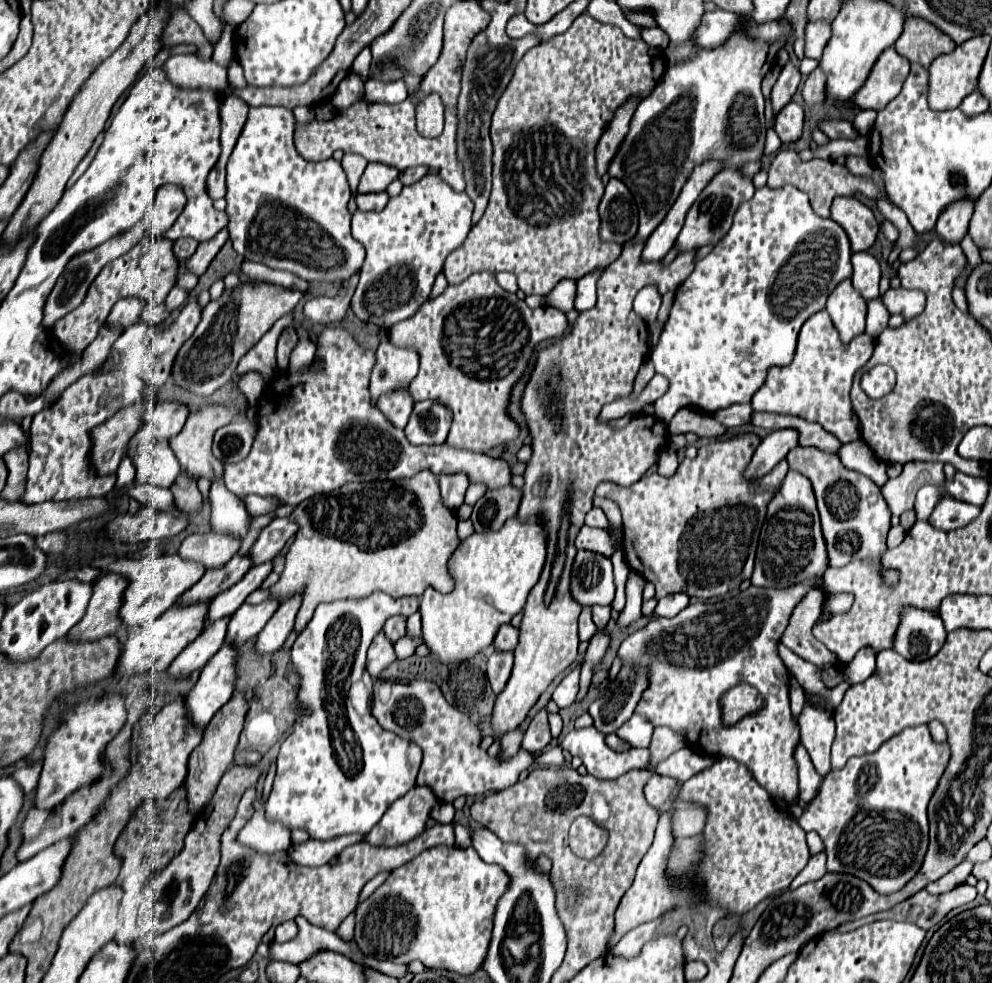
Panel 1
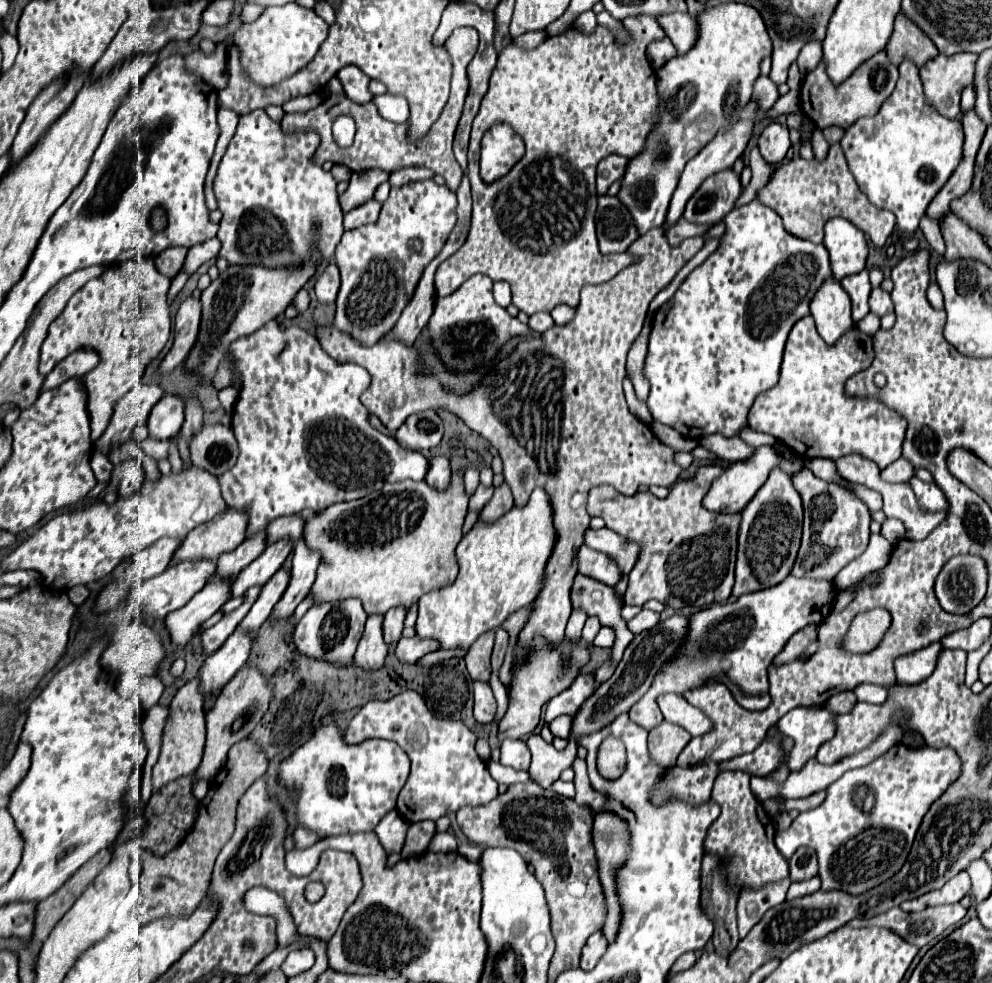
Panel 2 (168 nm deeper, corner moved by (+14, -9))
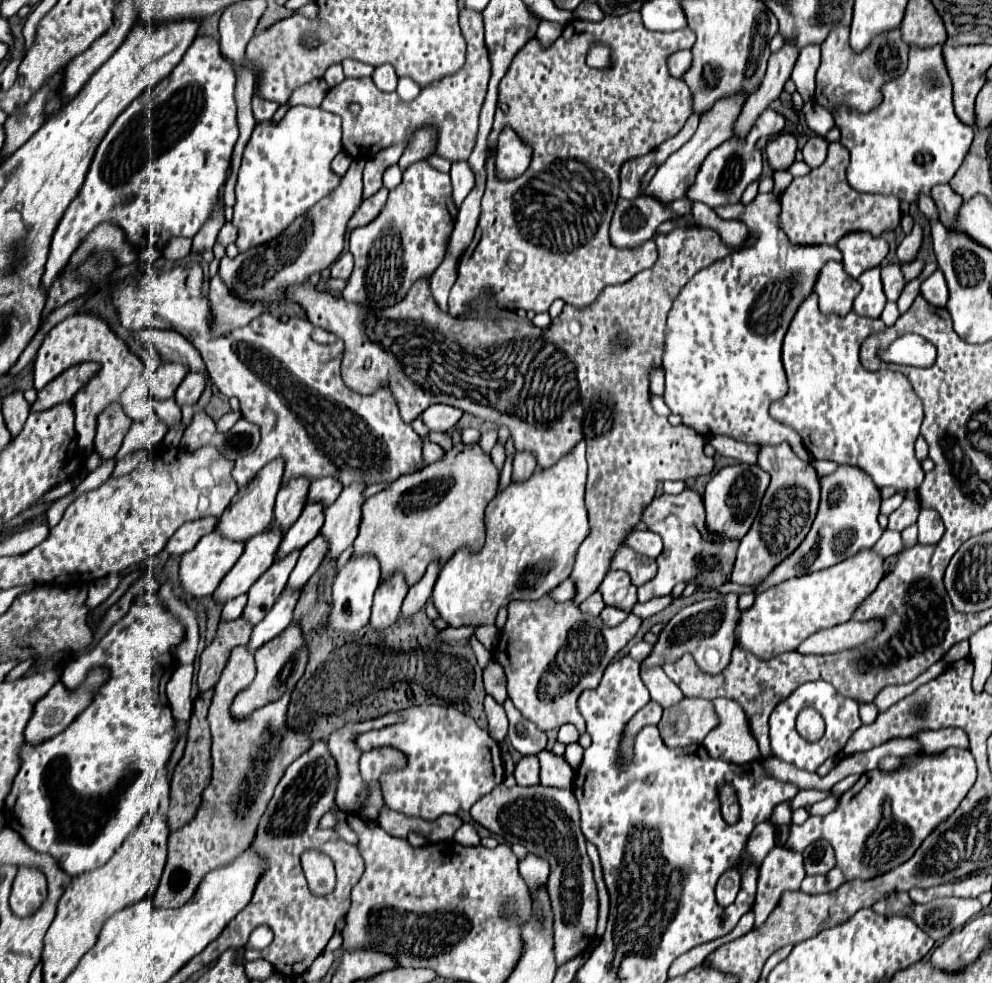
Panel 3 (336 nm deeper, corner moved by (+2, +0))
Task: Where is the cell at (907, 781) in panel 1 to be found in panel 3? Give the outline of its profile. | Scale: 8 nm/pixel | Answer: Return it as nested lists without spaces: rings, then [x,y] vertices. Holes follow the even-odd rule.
[[[954,747],[946,749],[942,755],[924,755],[924,753],[914,755],[910,757],[910,763],[906,767],[888,775],[882,775],[878,769],[874,769],[872,777],[862,775],[858,783],[840,797],[836,811],[832,811],[824,819],[808,817],[806,823],[792,825],[786,847],[794,851],[804,851],[812,841],[826,839],[834,847],[836,865],[844,871],[844,877],[848,881],[872,879],[872,877],[884,875],[894,867],[902,865],[904,861],[908,861],[916,853],[920,843],[958,809],[958,805],[962,803],[962,799],[966,797],[974,781],[976,781],[976,763],[972,753],[966,749],[954,749]]]

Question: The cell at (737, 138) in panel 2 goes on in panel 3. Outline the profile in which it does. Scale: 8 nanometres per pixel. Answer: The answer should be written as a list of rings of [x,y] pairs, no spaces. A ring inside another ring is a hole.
[[[786,41],[782,49],[778,49],[776,53],[770,55],[768,61],[768,69],[764,75],[762,85],[748,97],[736,125],[734,125],[734,135],[744,139],[744,135],[750,131],[752,123],[760,117],[760,113],[774,101],[778,99],[778,95],[782,93],[784,83],[790,79],[790,73],[794,69],[794,63],[800,55],[800,49],[792,43]]]

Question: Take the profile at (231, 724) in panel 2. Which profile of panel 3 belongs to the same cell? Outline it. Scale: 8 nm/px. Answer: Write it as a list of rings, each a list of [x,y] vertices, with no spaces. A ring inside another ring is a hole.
[[[300,625],[286,627],[278,637],[264,643],[254,653],[254,657],[256,657],[256,677],[246,689],[242,689],[236,695],[236,699],[232,703],[232,715],[236,719],[244,719],[254,709],[264,707],[264,705],[280,699],[280,695],[284,695],[286,689],[294,687],[298,683],[298,679],[304,675],[304,669],[306,669],[306,663],[308,663],[308,643],[304,641]]]

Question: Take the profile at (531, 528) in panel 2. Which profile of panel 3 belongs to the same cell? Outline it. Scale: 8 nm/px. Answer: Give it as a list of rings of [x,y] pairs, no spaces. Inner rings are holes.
[[[578,443],[570,453],[566,453],[556,465],[548,469],[536,469],[526,481],[512,481],[504,491],[500,491],[486,509],[486,543],[480,551],[470,551],[468,547],[458,549],[442,567],[438,581],[434,585],[434,605],[440,617],[450,623],[450,627],[476,625],[476,639],[492,651],[498,641],[498,629],[494,625],[500,607],[506,607],[512,599],[540,599],[570,577],[574,567],[574,557],[580,543],[590,533],[588,511],[584,503],[586,489],[586,457],[584,443]]]

